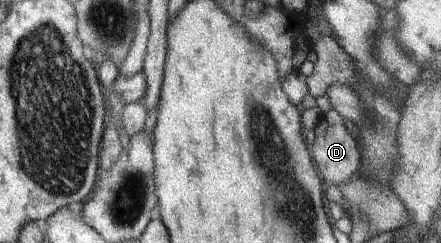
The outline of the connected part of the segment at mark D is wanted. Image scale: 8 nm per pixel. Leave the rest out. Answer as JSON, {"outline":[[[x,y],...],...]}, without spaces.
{"outline":[[[333,109],[323,113],[313,131],[315,132],[315,141],[308,148],[311,157],[317,163],[317,169],[319,169],[321,177],[325,179],[325,183],[339,186],[359,173],[360,149],[353,136],[351,136],[351,132],[345,127],[342,115],[339,115]]]}

